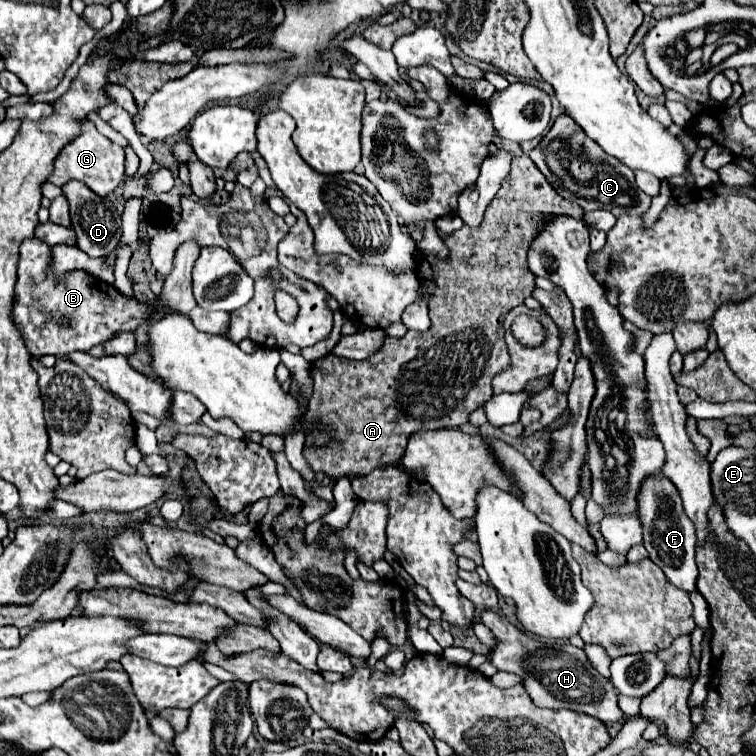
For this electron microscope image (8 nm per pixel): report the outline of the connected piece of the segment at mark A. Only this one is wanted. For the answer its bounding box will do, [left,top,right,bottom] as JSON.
[305,156,583,482]

